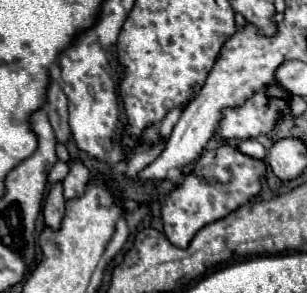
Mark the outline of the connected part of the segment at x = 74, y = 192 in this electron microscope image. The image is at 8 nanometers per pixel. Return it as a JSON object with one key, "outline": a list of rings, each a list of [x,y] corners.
{"outline":[[[74,162],[70,164],[70,174],[64,178],[62,182],[62,190],[64,190],[64,198],[72,200],[84,194],[88,186],[88,168],[82,162]]]}

